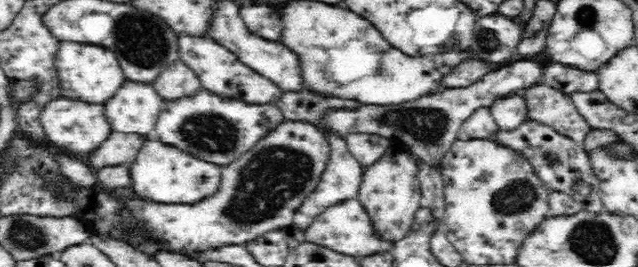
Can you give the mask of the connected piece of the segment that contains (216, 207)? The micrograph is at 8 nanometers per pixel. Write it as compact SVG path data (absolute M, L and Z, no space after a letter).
M287 120L241 158L223 166L219 192L201 200L199 204L157 204L157 202L133 200L129 202L129 206L143 220L143 224L149 228L153 236L161 236L175 250L179 248L205 250L205 248L215 248L215 244L245 244L253 238L263 236L265 232L271 232L273 228L281 230L293 224L295 210L299 210L303 200L315 190L321 176L324 175L330 152L331 145L326 130L317 128L311 123Z

